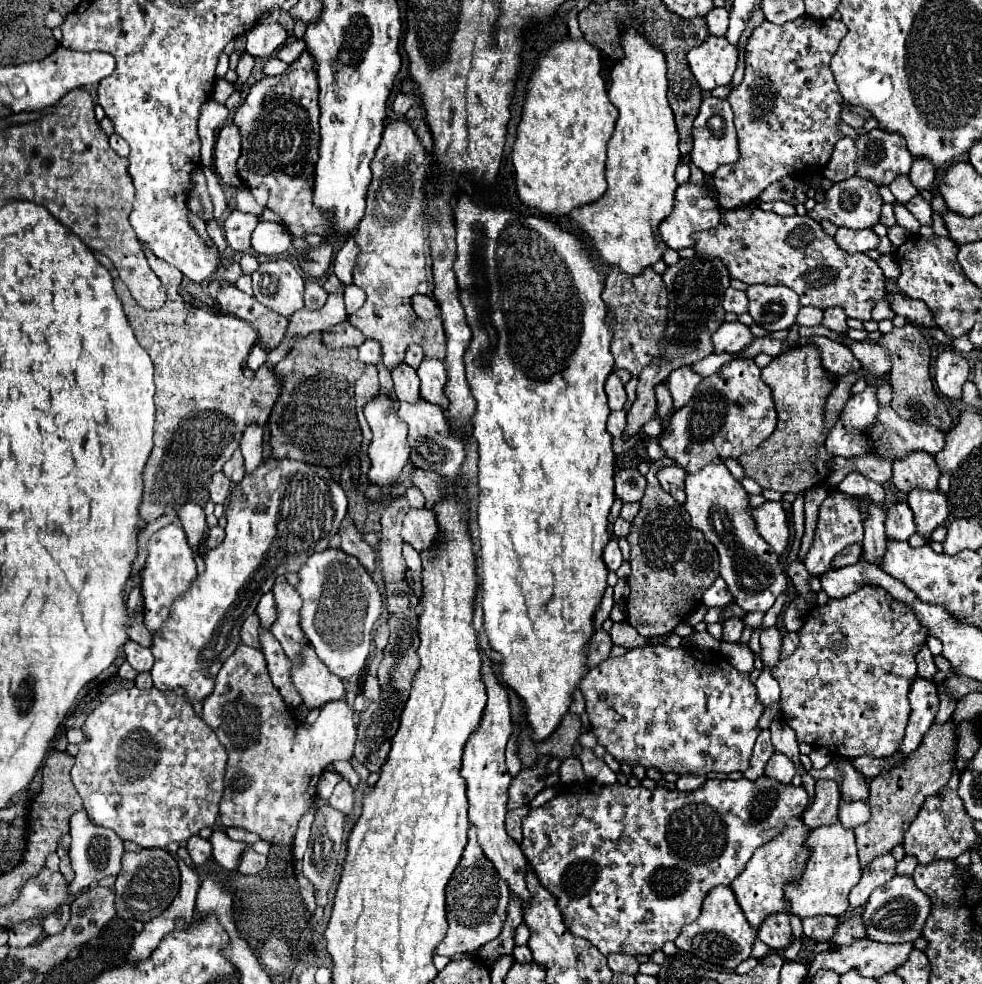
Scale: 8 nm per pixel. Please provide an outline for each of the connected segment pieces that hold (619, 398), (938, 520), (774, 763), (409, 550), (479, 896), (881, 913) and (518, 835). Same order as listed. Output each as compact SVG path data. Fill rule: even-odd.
M610 374L606 380L606 396L608 396L610 410L622 410L622 406L626 402L626 390L616 374Z
M910 490L908 494L908 506L914 512L914 522L918 526L918 534L930 538L932 530L940 526L946 516L946 496L940 490Z
M774 752L774 754L770 756L770 762L766 762L764 774L770 776L770 778L780 780L780 782L784 782L784 784L788 784L788 782L792 780L792 776L796 774L796 766L794 766L794 762L792 762L788 756L784 756L782 752Z
M404 544L404 560L406 560L406 566L408 566L416 586L420 588L422 586L422 578L420 578L422 576L422 558L420 558L420 554L412 546Z
M470 824L468 830L468 844L464 848L462 860L456 866L452 878L446 886L446 918L448 918L448 932L444 940L436 946L436 954L454 956L474 952L486 942L494 940L502 924L506 920L506 906L510 898L508 884L498 876L494 864L484 856L482 848L476 842L476 830Z
M894 876L890 882L876 888L864 906L862 918L868 938L876 942L914 942L924 928L930 908L930 898L916 888L910 876Z
M522 806L522 808L516 808L516 810L510 810L508 814L506 814L506 832L508 832L508 836L512 836L518 844L522 842L522 828L520 828L520 824L522 824L522 820L524 820L524 816L530 812L530 808L528 806Z

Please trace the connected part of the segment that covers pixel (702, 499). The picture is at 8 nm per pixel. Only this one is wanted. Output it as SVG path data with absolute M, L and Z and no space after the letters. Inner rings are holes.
M710 462L702 470L686 474L684 492L684 508L690 514L690 522L696 530L704 532L710 544L716 546L720 554L720 576L726 580L736 604L746 612L766 612L786 590L788 578L780 558L774 554L774 550L770 550L770 546L758 536L754 528L746 490L738 480L734 480L722 462Z

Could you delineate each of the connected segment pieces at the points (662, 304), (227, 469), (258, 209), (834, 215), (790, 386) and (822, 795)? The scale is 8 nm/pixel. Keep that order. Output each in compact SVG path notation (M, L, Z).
M652 268L642 270L642 274L638 276L628 276L620 270L610 270L610 274L606 276L602 298L612 312L612 356L616 360L616 368L624 368L638 378L642 368L646 368L650 362L654 362L654 358L658 358L658 354L662 354L662 350L658 350L658 342L666 332L668 306L668 292L662 282L662 276L656 274Z
M236 450L236 452L232 454L232 458L224 464L222 472L224 472L234 484L238 484L238 482L244 478L246 470L244 470L244 458L242 458L242 452L240 452L240 450Z
M244 183L239 186L239 191L236 195L236 209L238 208L238 210L242 212L252 213L261 221L261 214L266 206L262 206L255 202L249 191L249 187Z
M852 176L832 184L826 198L816 204L814 212L820 220L834 222L836 226L862 230L872 228L880 220L882 198L874 182Z
M806 342L776 356L766 368L762 368L762 380L774 392L774 404L778 412L778 426L772 436L762 442L754 452L738 456L744 474L758 482L762 488L772 488L780 494L794 492L804 494L812 486L826 484L830 454L824 448L826 442L826 398L830 396L836 378L832 378L820 362L818 346Z
M816 780L816 794L812 806L804 812L804 824L814 830L818 826L836 824L838 822L838 804L840 804L840 790L838 784L832 780Z

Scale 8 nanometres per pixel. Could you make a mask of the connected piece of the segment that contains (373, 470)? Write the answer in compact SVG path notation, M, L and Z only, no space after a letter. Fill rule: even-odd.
M378 394L376 398L372 398L366 406L364 406L364 416L372 428L372 442L368 446L368 456L372 460L368 478L380 486L388 486L392 482L396 482L402 466L408 462L410 456L410 448L408 448L408 440L406 440L406 424L398 418L398 402L392 400L386 394Z

